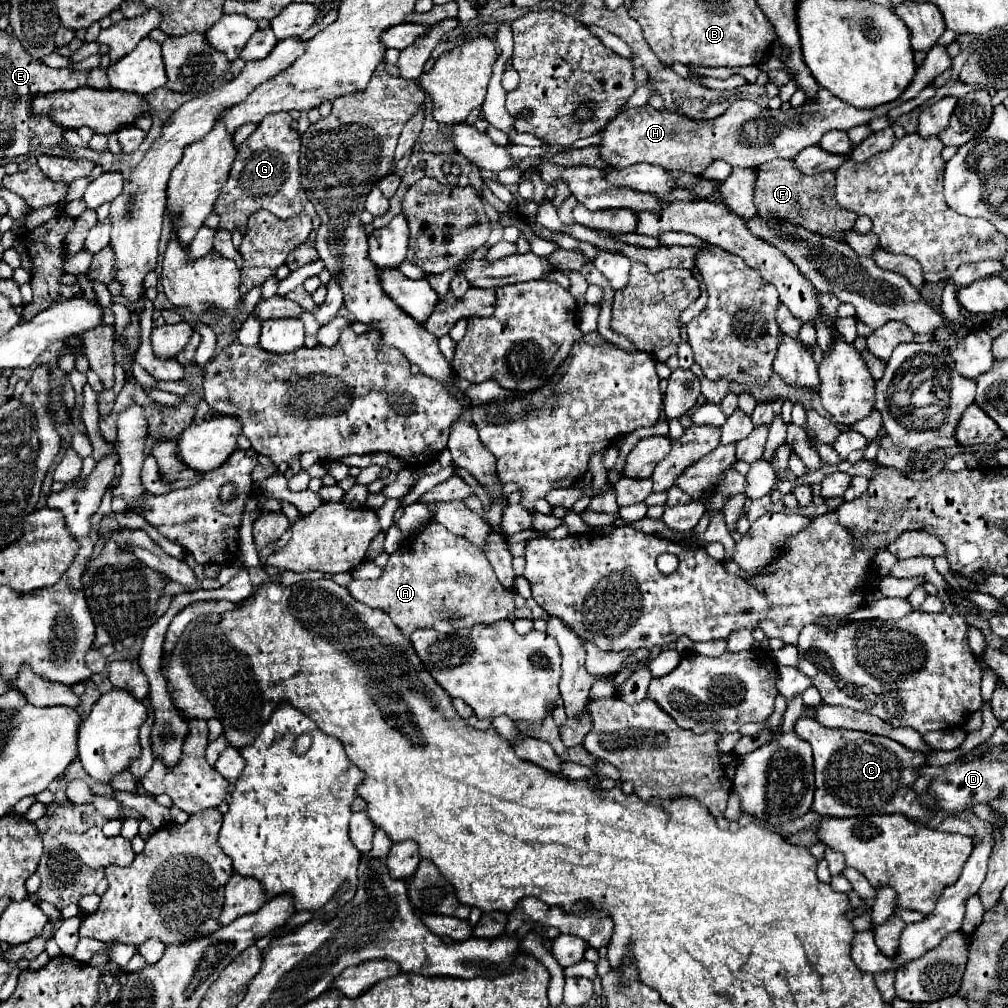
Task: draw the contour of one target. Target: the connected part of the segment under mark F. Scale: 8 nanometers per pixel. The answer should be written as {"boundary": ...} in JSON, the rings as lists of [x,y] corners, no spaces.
{"boundary":[[[771,161],[755,167],[755,207],[763,217],[781,217],[791,219],[797,225],[803,225],[809,231],[823,233],[827,237],[841,239],[841,231],[855,225],[857,213],[843,209],[835,201],[835,173],[817,173],[805,175],[795,169],[793,161]]]}

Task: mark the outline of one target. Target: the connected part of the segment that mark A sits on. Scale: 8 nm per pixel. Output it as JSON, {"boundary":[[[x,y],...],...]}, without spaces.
{"boundary":[[[431,521],[429,537],[405,541],[399,551],[391,553],[379,579],[353,579],[347,591],[357,601],[387,611],[405,637],[419,627],[433,627],[439,633],[451,633],[467,629],[467,625],[495,623],[507,619],[515,611],[515,595],[499,585],[485,553],[475,549],[465,537],[455,537],[437,521]]]}

